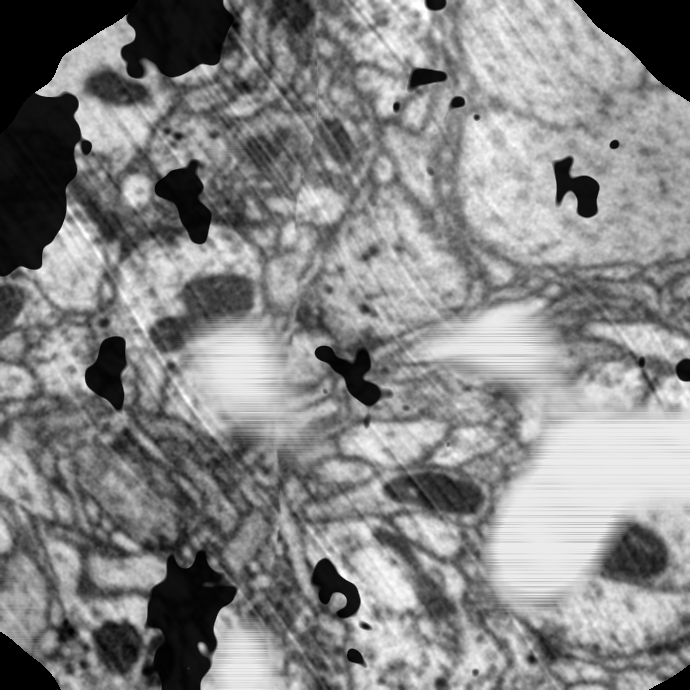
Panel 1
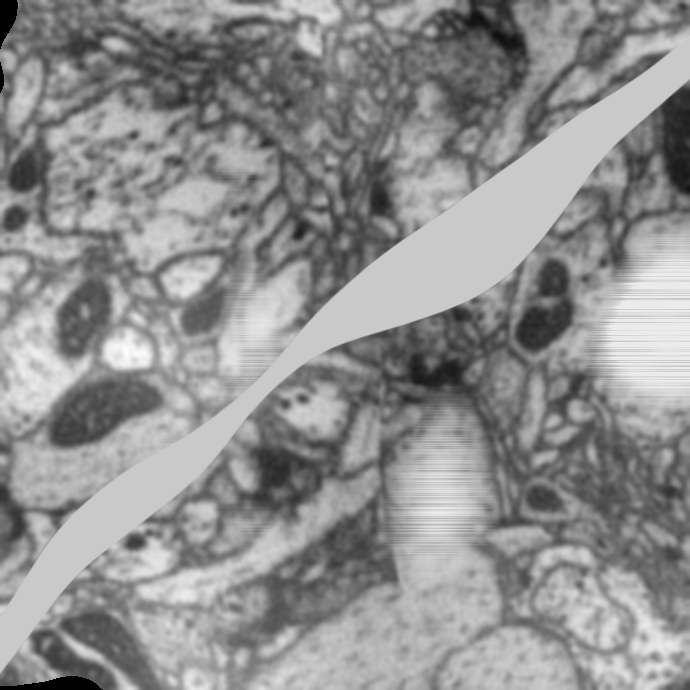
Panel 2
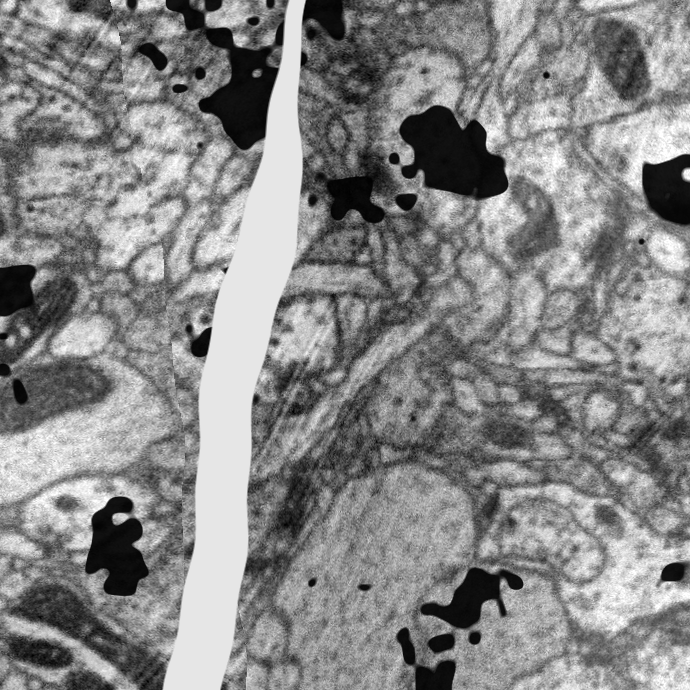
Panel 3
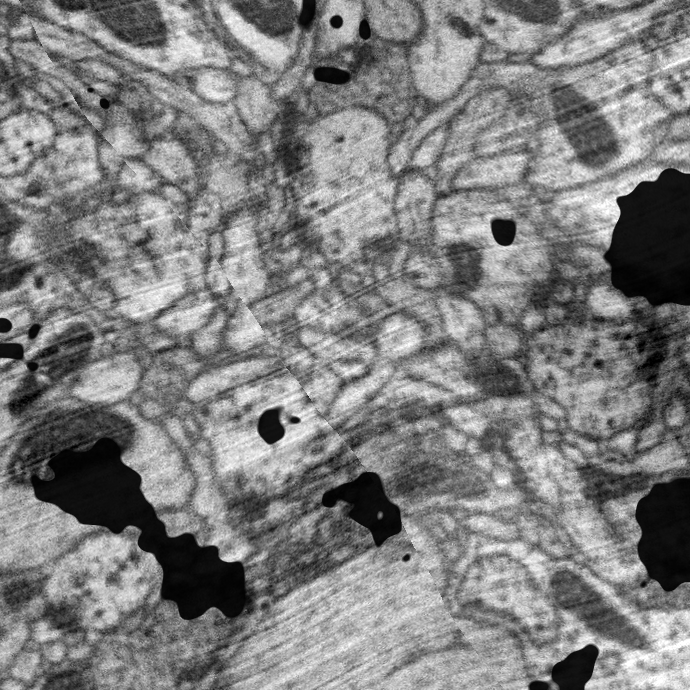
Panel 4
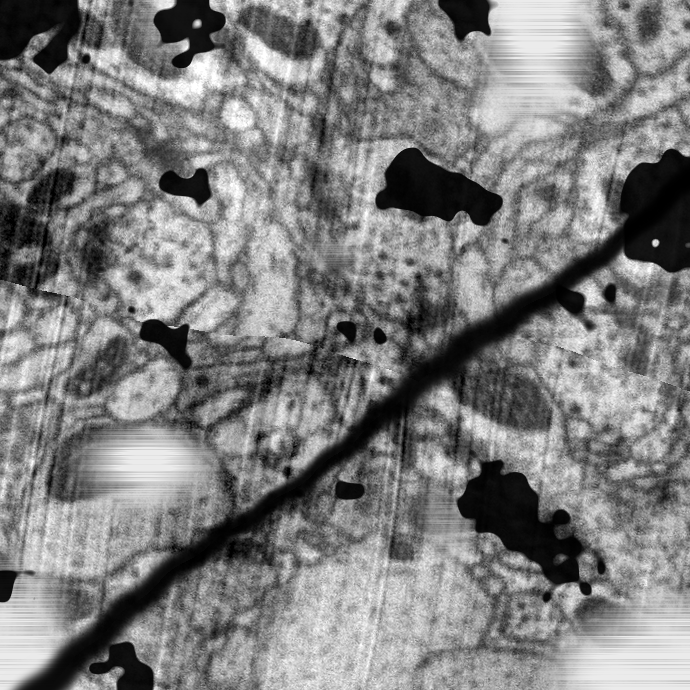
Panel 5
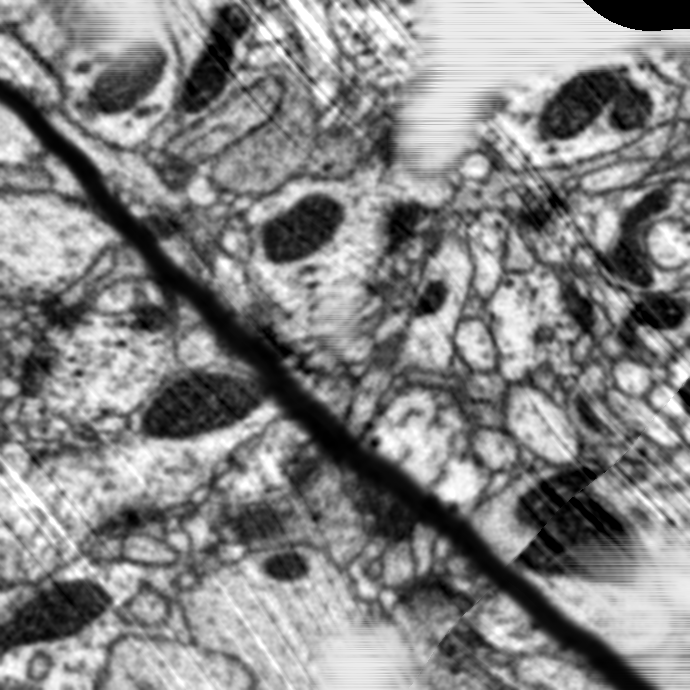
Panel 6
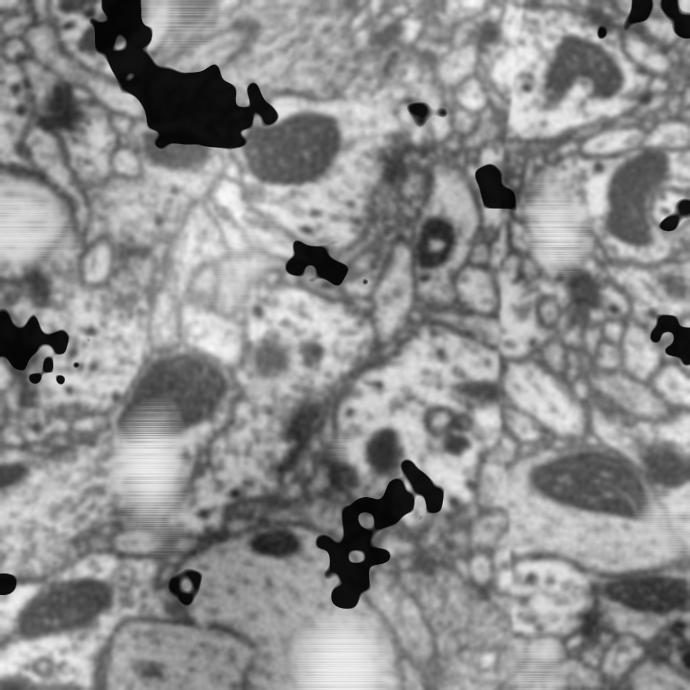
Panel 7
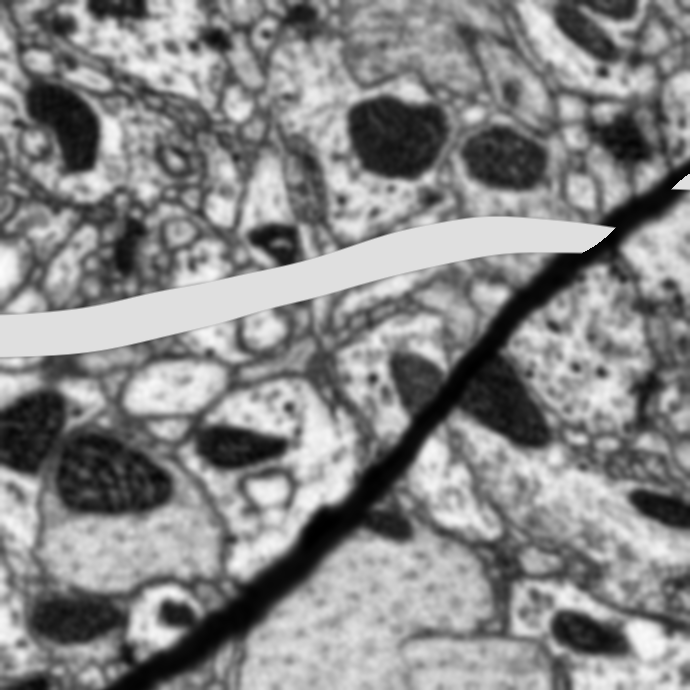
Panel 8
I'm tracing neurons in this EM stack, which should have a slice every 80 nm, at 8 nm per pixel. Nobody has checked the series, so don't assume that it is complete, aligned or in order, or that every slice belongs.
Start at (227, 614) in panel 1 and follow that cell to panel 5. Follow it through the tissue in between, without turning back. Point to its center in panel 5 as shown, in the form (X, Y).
(235, 114)

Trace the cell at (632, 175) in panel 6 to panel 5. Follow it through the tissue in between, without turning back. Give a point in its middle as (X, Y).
(116, 104)

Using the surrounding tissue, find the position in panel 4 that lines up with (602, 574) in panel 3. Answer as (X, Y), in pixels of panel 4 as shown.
(562, 646)

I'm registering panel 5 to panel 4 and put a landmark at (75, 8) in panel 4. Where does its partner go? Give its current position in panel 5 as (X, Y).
(99, 48)

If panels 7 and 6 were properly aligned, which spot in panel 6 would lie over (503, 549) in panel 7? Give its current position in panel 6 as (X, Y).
(500, 602)

